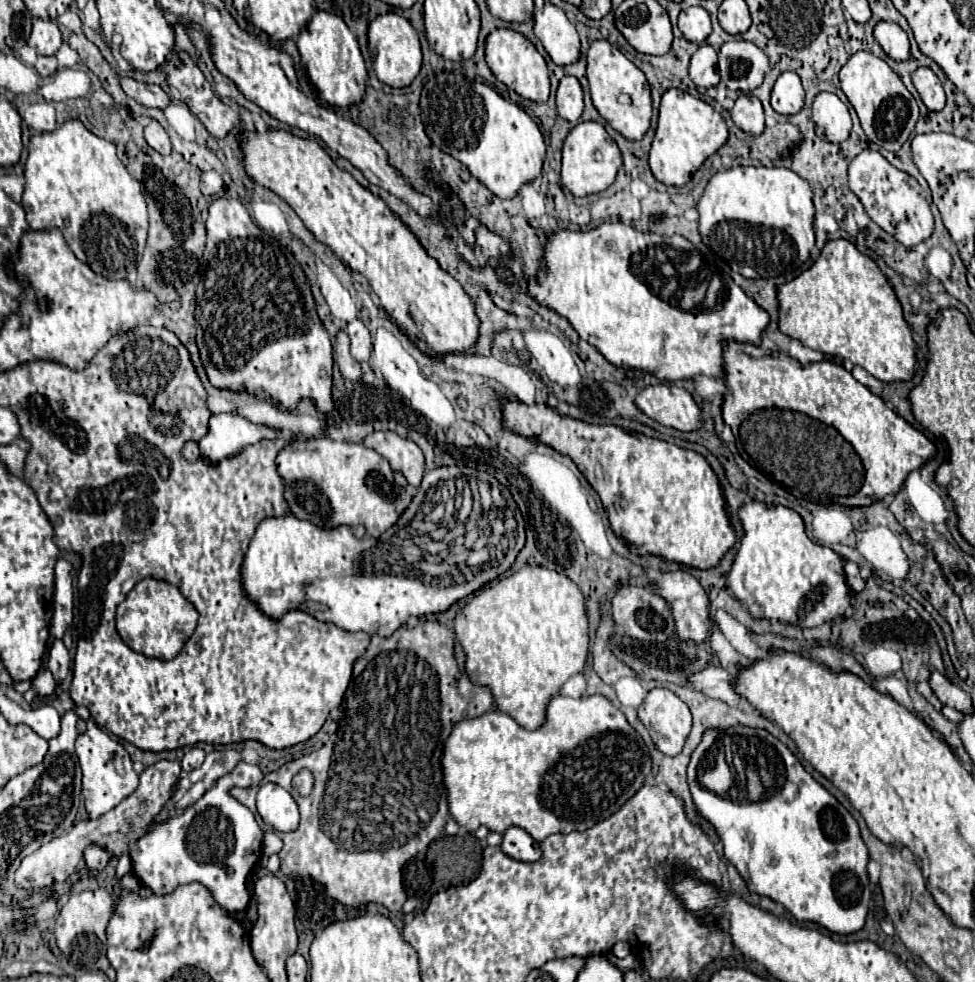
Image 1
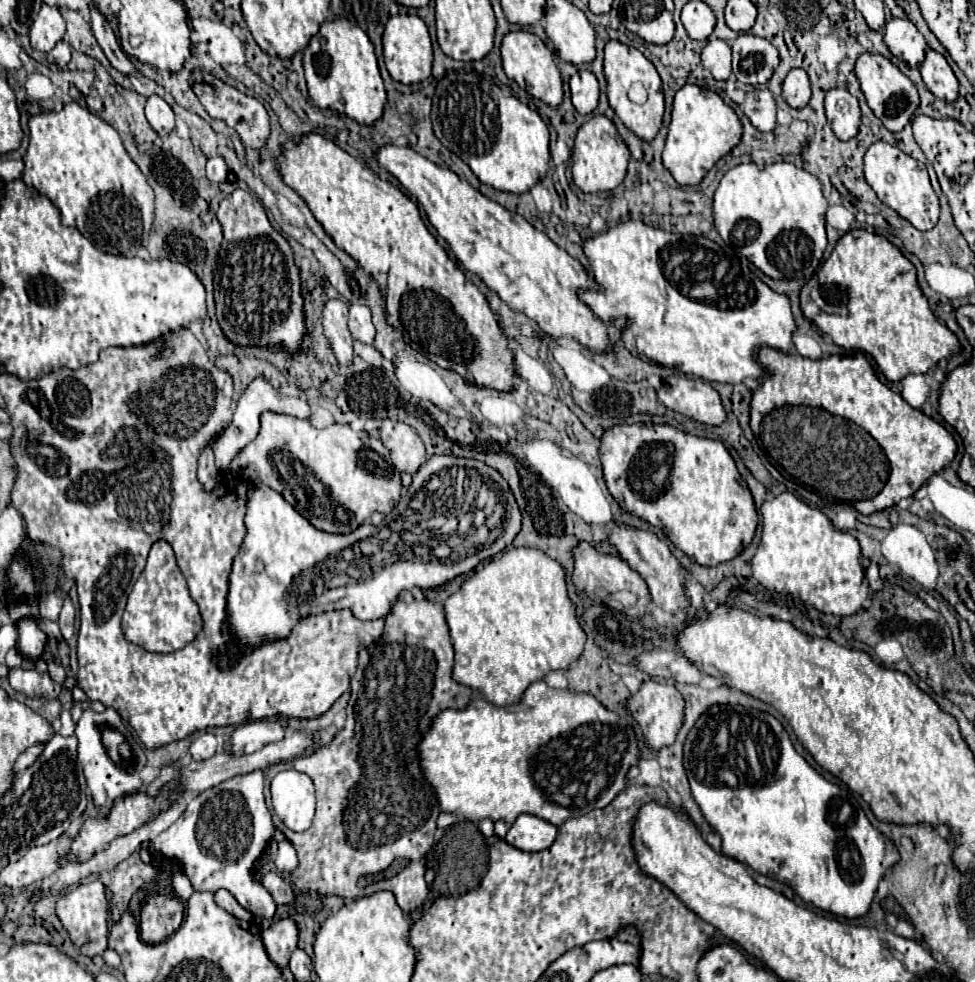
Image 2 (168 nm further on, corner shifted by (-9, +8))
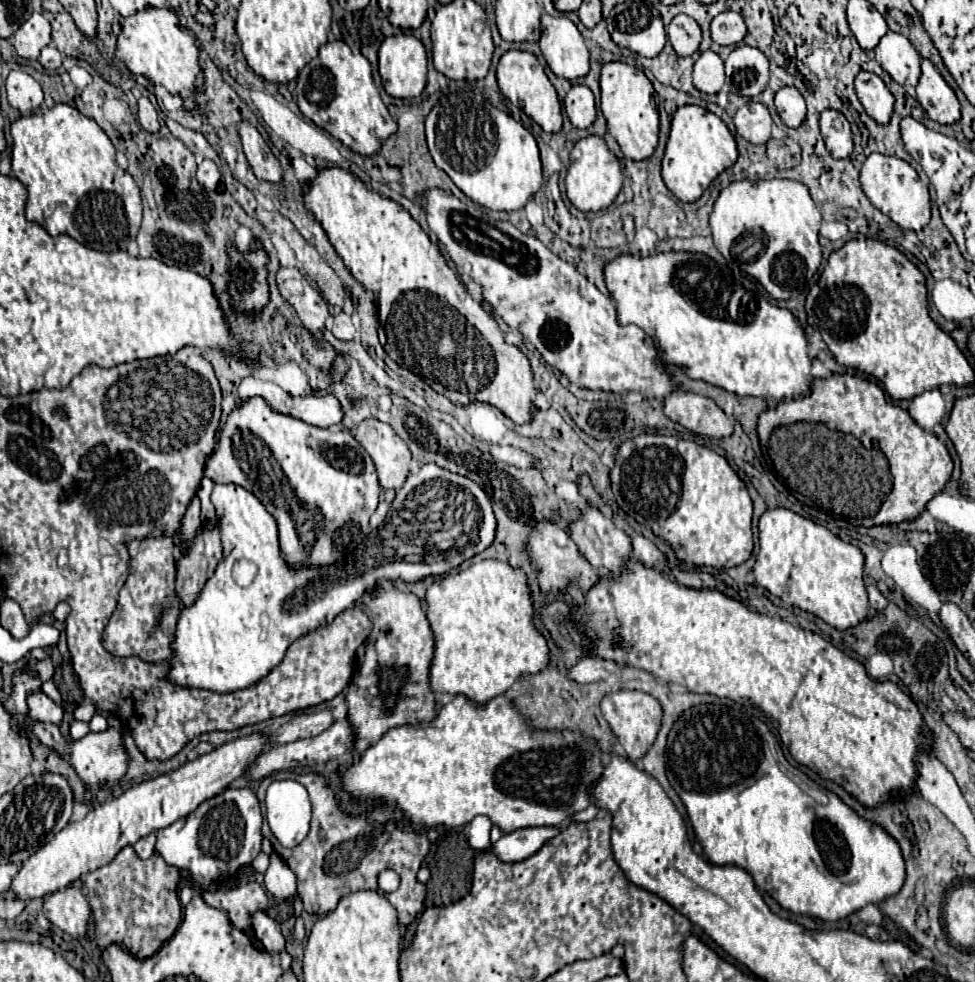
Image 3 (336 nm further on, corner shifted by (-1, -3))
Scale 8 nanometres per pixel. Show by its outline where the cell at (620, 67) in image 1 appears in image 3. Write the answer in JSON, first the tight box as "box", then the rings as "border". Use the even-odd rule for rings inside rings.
{"box":[600,62,658,160],"border":[[[606,62],[600,70],[600,90],[600,108],[608,122],[608,132],[620,144],[624,156],[632,160],[650,158],[658,144],[658,106],[652,82],[636,66],[626,62]]]}

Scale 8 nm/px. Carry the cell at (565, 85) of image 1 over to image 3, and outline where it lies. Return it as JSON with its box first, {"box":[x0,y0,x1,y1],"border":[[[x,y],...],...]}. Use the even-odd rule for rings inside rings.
{"box":[564,84,596,128],"border":[[[574,84],[568,90],[568,94],[564,98],[564,108],[566,108],[566,114],[568,114],[570,122],[576,128],[588,128],[596,118],[594,94],[584,84]]]}

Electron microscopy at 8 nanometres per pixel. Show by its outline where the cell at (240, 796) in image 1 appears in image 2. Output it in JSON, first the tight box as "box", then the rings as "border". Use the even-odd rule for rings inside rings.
{"box":[268,599,472,913],"border":[[[398,599],[394,603],[394,607],[390,609],[390,613],[386,615],[386,627],[384,627],[384,633],[378,641],[374,641],[370,647],[366,647],[362,653],[360,653],[360,663],[358,663],[358,669],[356,669],[356,675],[352,677],[352,697],[348,701],[348,707],[352,709],[354,713],[354,719],[356,719],[356,725],[354,725],[354,735],[348,737],[348,733],[340,731],[330,745],[314,751],[312,755],[308,757],[296,757],[292,761],[286,761],[286,763],[278,763],[278,765],[272,765],[268,771],[272,771],[272,777],[282,771],[282,769],[296,769],[296,771],[302,771],[306,773],[314,785],[316,785],[316,817],[314,817],[314,823],[308,831],[302,831],[302,833],[294,833],[294,831],[282,831],[286,835],[286,839],[294,845],[296,853],[298,853],[298,859],[300,859],[300,865],[298,869],[292,873],[292,883],[302,889],[302,891],[316,891],[320,895],[336,895],[336,897],[346,897],[346,899],[358,899],[358,897],[364,897],[368,893],[374,893],[374,891],[392,891],[396,895],[396,901],[400,905],[400,909],[404,913],[410,913],[414,909],[418,909],[426,897],[428,897],[428,885],[424,881],[424,871],[426,871],[426,861],[424,861],[424,855],[432,849],[434,845],[434,831],[436,831],[436,817],[440,815],[440,807],[438,807],[438,801],[436,801],[436,795],[432,793],[432,789],[428,787],[428,783],[424,781],[424,775],[422,775],[422,769],[420,769],[420,763],[418,763],[418,757],[416,757],[416,745],[420,741],[420,737],[424,735],[424,731],[428,729],[432,717],[436,713],[440,713],[442,709],[462,709],[464,705],[468,705],[468,701],[472,699],[472,691],[470,687],[464,687],[460,683],[456,683],[452,679],[452,661],[454,661],[454,651],[452,651],[452,641],[448,637],[448,625],[444,621],[444,611],[442,611],[442,605],[438,603],[432,603],[428,599],[424,601],[416,601],[412,599],[410,603],[404,601],[404,599]],[[394,861],[406,861],[406,865],[396,871],[392,877],[388,877],[388,871],[390,867],[394,865]]]}

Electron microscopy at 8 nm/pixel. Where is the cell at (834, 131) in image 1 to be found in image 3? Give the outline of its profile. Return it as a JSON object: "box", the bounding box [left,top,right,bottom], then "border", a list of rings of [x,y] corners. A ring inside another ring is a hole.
{"box":[820,108,852,158],"border":[[[826,108],[820,116],[820,128],[826,148],[834,158],[846,158],[852,154],[852,132],[842,112]]]}

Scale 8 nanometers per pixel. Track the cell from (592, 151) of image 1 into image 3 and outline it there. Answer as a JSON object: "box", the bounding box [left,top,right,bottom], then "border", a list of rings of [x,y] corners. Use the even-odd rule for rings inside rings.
{"box":[566,136,622,212],"border":[[[586,136],[578,140],[570,152],[570,166],[566,176],[566,196],[582,212],[602,210],[612,204],[622,188],[622,170],[618,158],[608,150],[604,138]]]}

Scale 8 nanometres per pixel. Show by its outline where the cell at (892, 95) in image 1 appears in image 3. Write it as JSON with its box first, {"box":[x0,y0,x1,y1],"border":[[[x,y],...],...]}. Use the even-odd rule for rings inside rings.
{"box":[854,72,896,124],"border":[[[860,72],[854,80],[858,100],[862,102],[866,114],[876,120],[876,124],[888,124],[894,112],[896,98],[884,84],[884,80],[872,72]]]}

